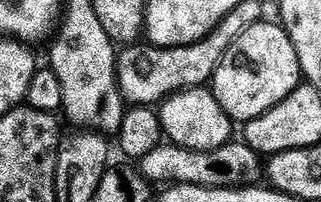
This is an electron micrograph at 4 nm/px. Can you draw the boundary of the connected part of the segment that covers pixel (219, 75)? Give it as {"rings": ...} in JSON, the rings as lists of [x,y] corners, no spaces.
{"rings":[[[260,22],[246,28],[229,46],[213,77],[217,102],[232,121],[246,122],[280,104],[301,83],[297,50],[278,23]]]}

